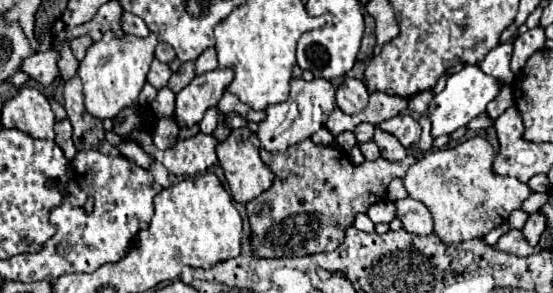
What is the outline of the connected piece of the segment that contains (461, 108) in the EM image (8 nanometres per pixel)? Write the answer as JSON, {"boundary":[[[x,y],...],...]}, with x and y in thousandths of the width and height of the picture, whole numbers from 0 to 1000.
{"boundary":[[[841,225],[834,246],[812,259],[805,307],[794,314],[794,321],[787,321],[783,341],[779,341],[779,355],[776,355],[776,403],[783,416],[783,437],[779,437],[783,471],[790,471],[797,457],[816,457],[826,437],[841,430],[859,396],[866,396],[870,382],[877,382],[881,355],[892,334],[902,328],[902,314],[906,314],[910,294],[913,294],[910,273],[877,253],[866,225]]]}

